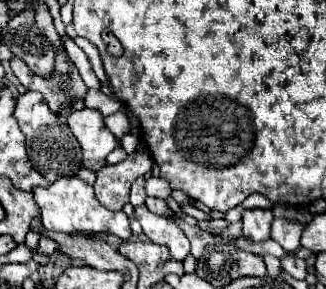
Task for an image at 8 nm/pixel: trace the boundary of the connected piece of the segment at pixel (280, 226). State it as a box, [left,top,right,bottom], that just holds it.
[270,218,302,250]

